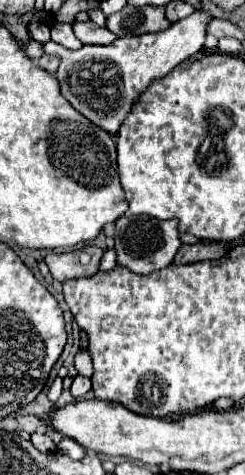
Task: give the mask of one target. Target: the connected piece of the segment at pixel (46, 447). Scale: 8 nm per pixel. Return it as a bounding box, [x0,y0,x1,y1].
[31,432,55,452]

